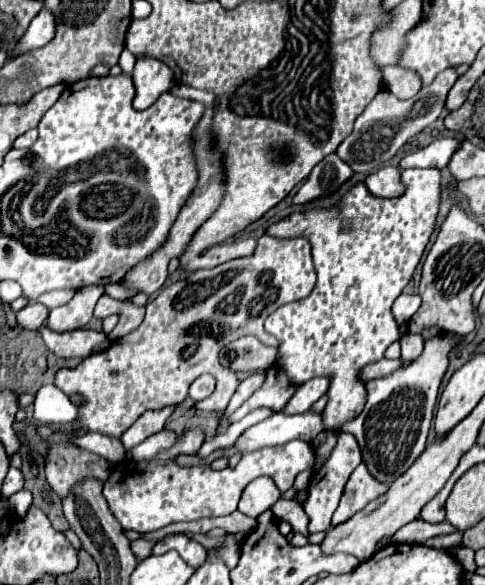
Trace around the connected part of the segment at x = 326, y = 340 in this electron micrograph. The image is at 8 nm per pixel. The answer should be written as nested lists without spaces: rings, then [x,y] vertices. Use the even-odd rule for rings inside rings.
[[[405,169],[401,173],[401,183],[405,185],[405,193],[399,195],[399,197],[393,197],[393,199],[383,199],[383,197],[377,197],[373,193],[369,193],[369,189],[363,185],[363,183],[355,183],[333,207],[315,207],[315,209],[309,209],[309,211],[295,211],[287,217],[283,217],[281,221],[273,223],[267,230],[266,234],[275,237],[275,239],[297,239],[297,237],[305,237],[311,247],[313,247],[313,265],[315,265],[315,271],[317,271],[317,283],[313,287],[313,291],[305,297],[305,299],[299,299],[299,301],[293,301],[293,303],[287,303],[287,305],[281,305],[275,313],[271,313],[265,321],[265,329],[277,337],[279,341],[279,349],[277,349],[277,361],[275,361],[275,367],[281,369],[289,381],[293,385],[301,385],[313,377],[327,377],[329,379],[329,389],[327,389],[327,407],[325,411],[321,413],[323,417],[323,425],[327,431],[339,431],[341,425],[353,421],[357,417],[357,413],[363,411],[365,407],[365,399],[367,399],[367,387],[365,387],[365,381],[361,381],[361,371],[365,369],[365,365],[369,363],[377,363],[383,359],[383,353],[385,349],[393,343],[393,341],[399,341],[401,339],[401,331],[399,331],[399,325],[395,323],[393,315],[391,315],[391,305],[393,301],[401,295],[401,291],[405,289],[405,285],[411,281],[413,273],[415,273],[415,267],[419,265],[421,261],[421,255],[435,231],[435,223],[437,223],[437,213],[439,213],[439,203],[441,203],[441,171],[439,169]],[[351,379],[351,391],[345,395],[345,387],[349,387],[349,383],[345,385],[345,381]]]

